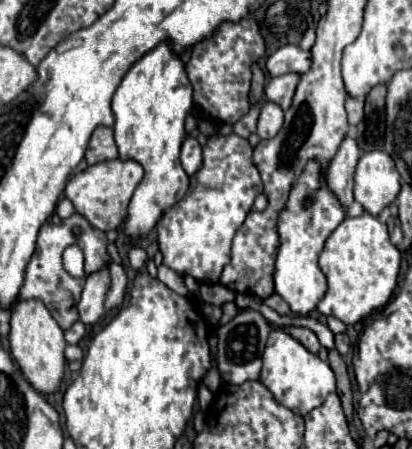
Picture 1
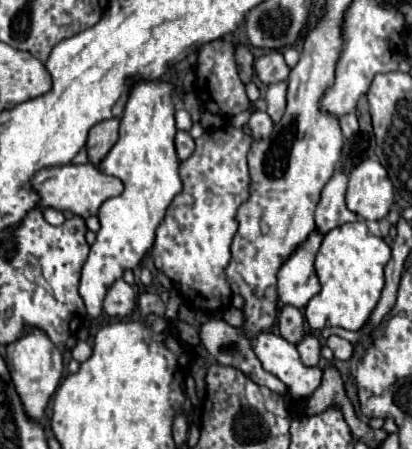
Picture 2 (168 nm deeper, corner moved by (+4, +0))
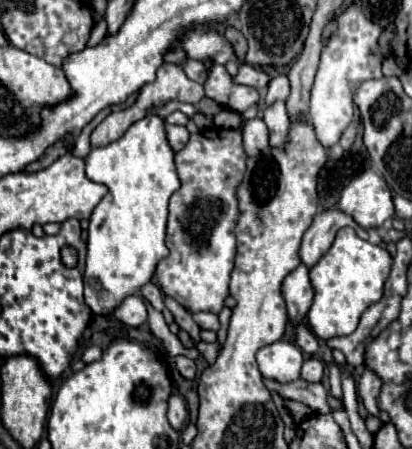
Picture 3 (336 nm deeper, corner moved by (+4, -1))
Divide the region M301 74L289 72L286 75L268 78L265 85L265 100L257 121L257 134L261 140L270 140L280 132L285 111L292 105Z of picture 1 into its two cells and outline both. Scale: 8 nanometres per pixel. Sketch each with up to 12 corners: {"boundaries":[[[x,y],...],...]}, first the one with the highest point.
{"boundaries":[[[301,74],[268,78],[265,100],[288,110]],[[263,101],[257,121],[261,140],[278,135],[285,111]]]}

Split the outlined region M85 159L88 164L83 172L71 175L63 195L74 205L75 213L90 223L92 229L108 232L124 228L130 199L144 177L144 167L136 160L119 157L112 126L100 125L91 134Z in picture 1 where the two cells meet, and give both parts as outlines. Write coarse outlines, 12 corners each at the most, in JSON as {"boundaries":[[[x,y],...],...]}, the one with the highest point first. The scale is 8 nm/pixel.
{"boundaries":[[[113,127],[95,128],[85,152],[88,167],[118,157]],[[116,158],[71,175],[63,195],[92,229],[124,228],[144,177]]]}

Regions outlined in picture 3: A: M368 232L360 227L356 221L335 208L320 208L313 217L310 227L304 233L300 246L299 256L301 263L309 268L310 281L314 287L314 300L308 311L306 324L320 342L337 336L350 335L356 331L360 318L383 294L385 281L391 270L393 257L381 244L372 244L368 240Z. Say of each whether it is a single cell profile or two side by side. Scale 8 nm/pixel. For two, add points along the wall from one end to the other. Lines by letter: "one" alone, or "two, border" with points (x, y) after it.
A: two, border (366, 240), (349, 225), (343, 226), (335, 234), (331, 245), (314, 264), (308, 267)

